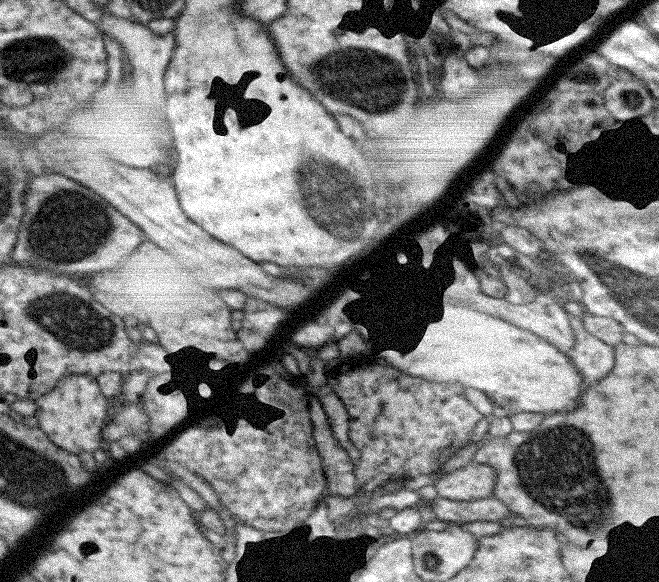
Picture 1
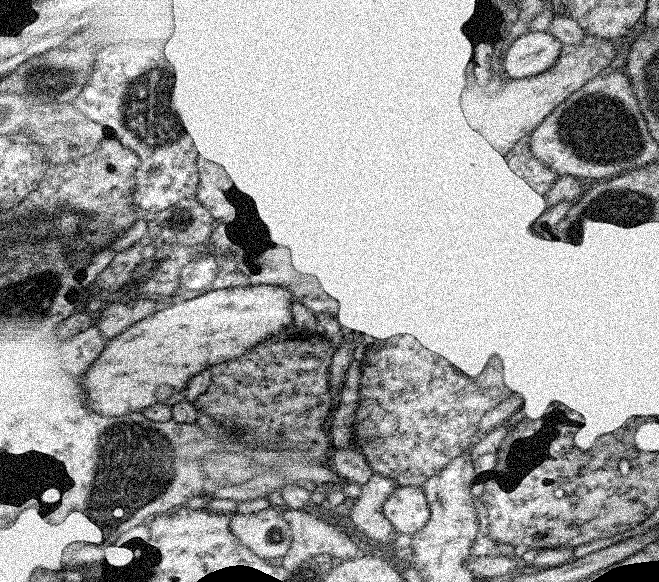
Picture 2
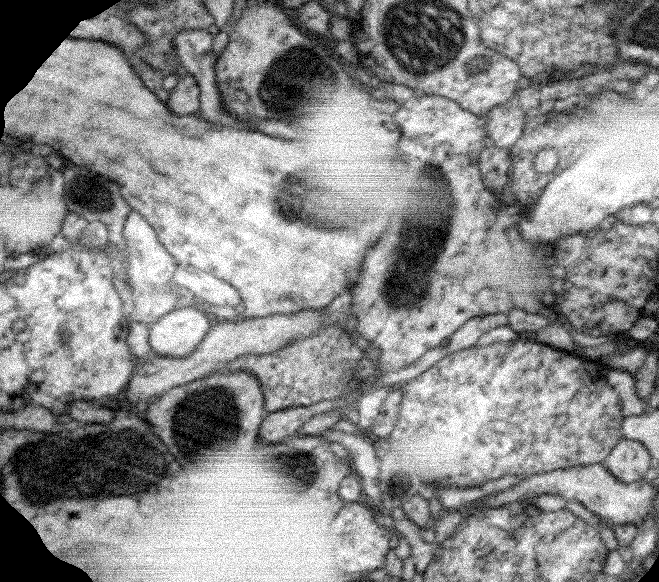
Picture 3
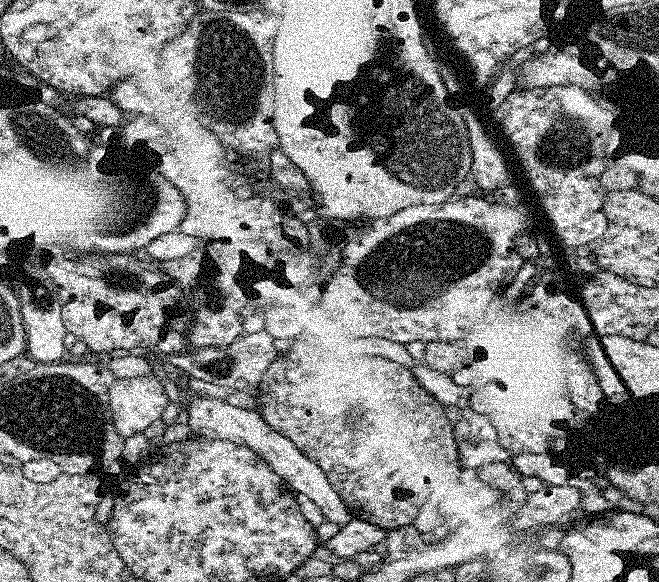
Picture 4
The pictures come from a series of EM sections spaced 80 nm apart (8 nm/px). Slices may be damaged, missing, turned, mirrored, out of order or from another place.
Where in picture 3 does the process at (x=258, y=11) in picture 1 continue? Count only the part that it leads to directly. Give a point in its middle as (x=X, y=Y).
(x=185, y=98)

